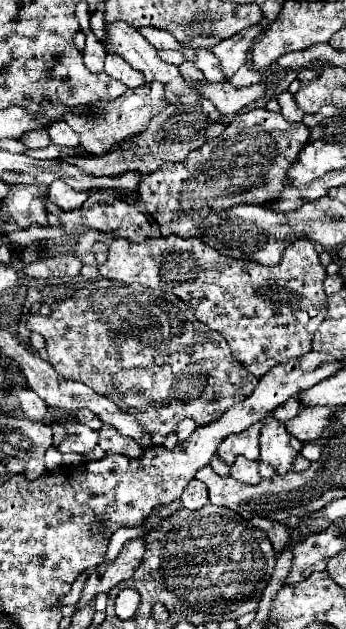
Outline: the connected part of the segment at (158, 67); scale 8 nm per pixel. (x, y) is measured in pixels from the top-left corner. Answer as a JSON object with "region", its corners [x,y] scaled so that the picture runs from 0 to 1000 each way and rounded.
{"region":[[[324,35],[324,38],[306,38],[301,41],[301,51],[306,51],[306,60],[295,64],[295,73],[306,76],[306,83],[335,86],[335,89],[353,89],[364,99],[376,99],[376,105],[387,111],[405,111],[422,127],[457,127],[457,130],[468,130],[474,140],[480,140],[480,159],[486,162],[497,162],[497,165],[503,162],[514,162],[514,165],[578,165],[590,172],[590,178],[601,178],[607,191],[636,191],[636,178],[607,162],[572,156],[572,149],[549,143],[549,137],[532,130],[532,124],[520,121],[520,114],[514,114],[509,105],[480,102],[480,99],[462,95],[451,89],[451,76],[399,48],[387,48],[364,35]]]}

